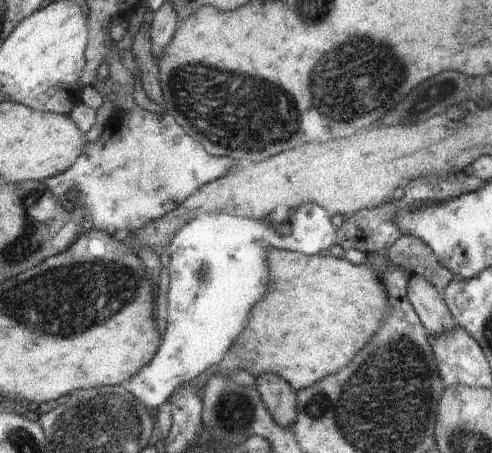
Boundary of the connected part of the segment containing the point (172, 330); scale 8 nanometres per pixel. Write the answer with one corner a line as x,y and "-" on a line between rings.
303,203
292,212
285,214
282,223
269,224
264,220
230,215
224,212
206,212
198,219
189,221
168,243
170,265
170,289
166,297
167,325
161,337
161,344
156,355
133,378
120,383
132,392
142,403
155,413
159,405
170,399
177,387
200,377
210,366
219,364
230,351
243,329
248,323
248,313
266,293
270,283
270,273
266,265
268,251
272,247
279,250
290,250
306,255
327,253
337,243
336,225
332,222
333,215
316,204

